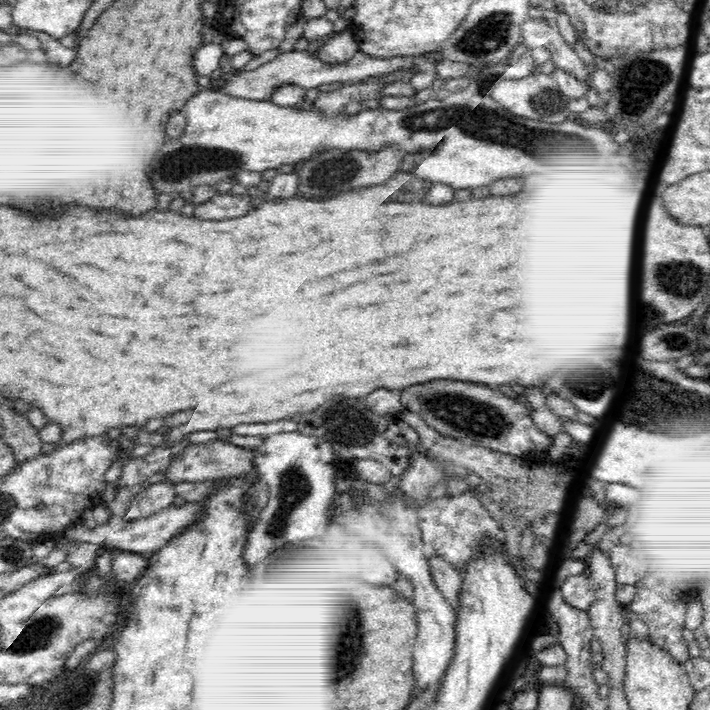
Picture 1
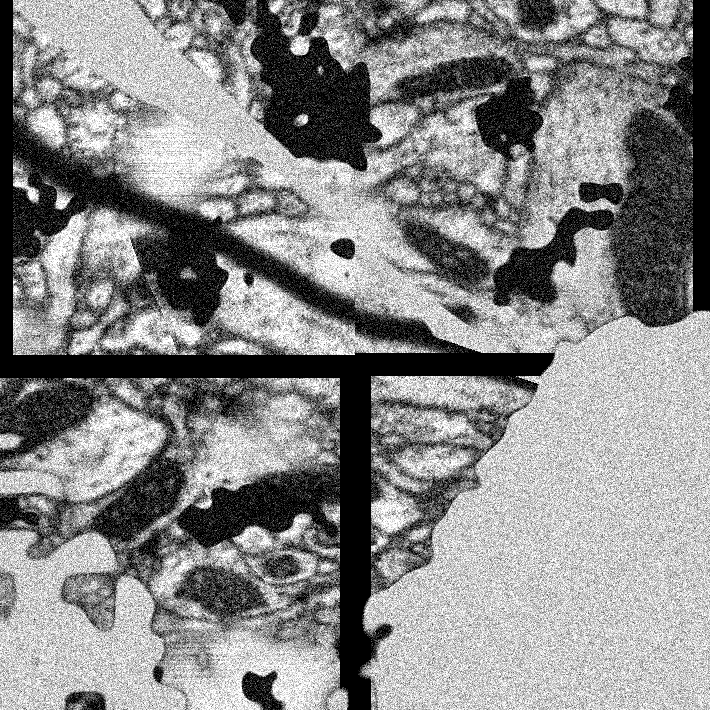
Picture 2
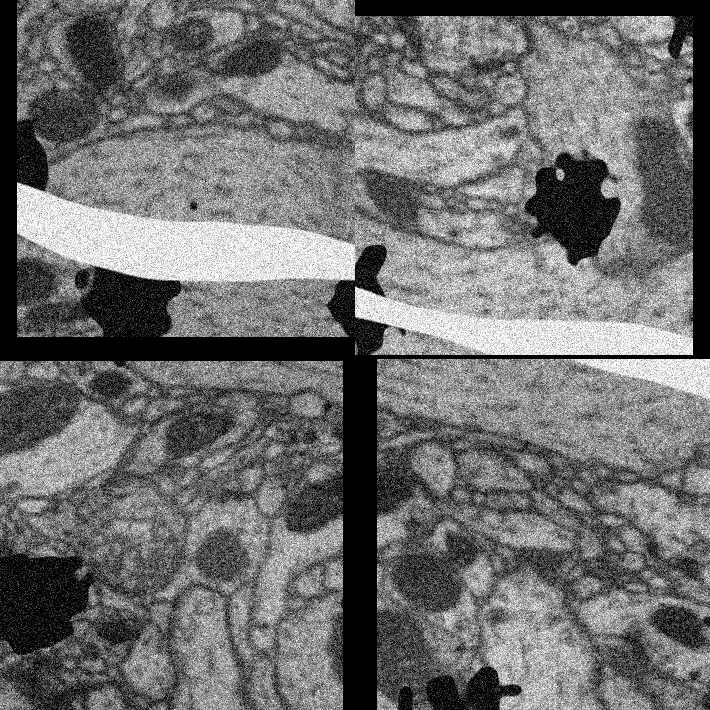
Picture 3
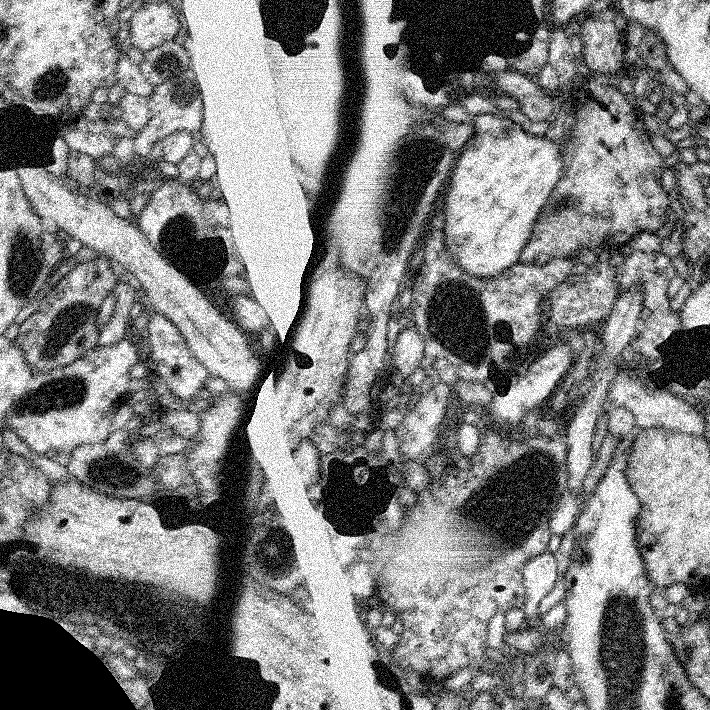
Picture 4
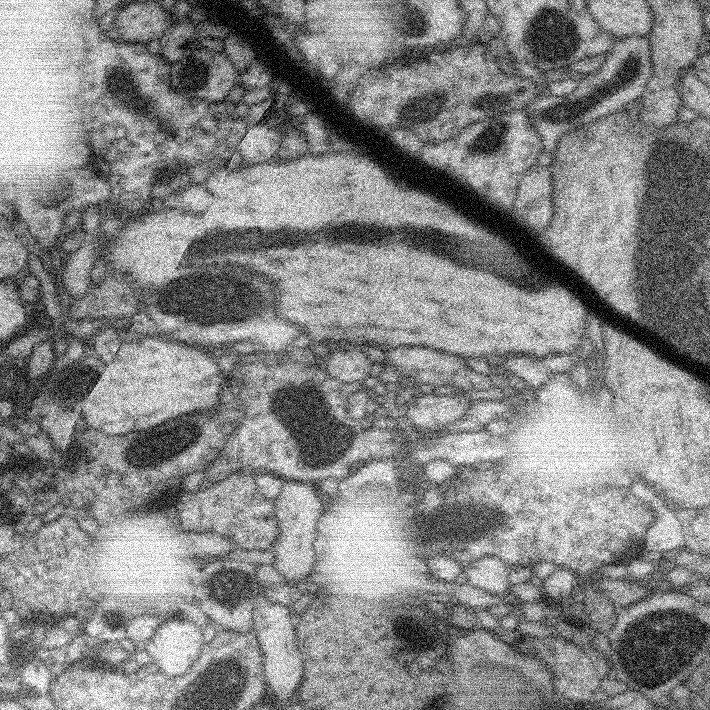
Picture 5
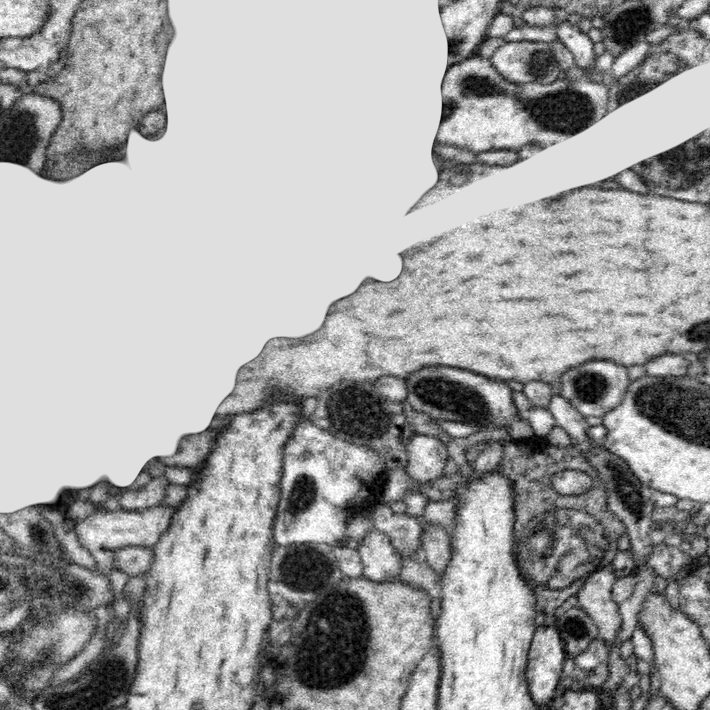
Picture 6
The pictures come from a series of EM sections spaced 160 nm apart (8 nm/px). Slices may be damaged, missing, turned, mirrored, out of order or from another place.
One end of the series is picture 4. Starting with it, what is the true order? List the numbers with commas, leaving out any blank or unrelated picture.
4, 5, 2, 3, 1, 6

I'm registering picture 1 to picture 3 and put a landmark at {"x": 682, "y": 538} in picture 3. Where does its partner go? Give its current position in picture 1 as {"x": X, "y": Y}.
{"x": 62, "y": 499}

